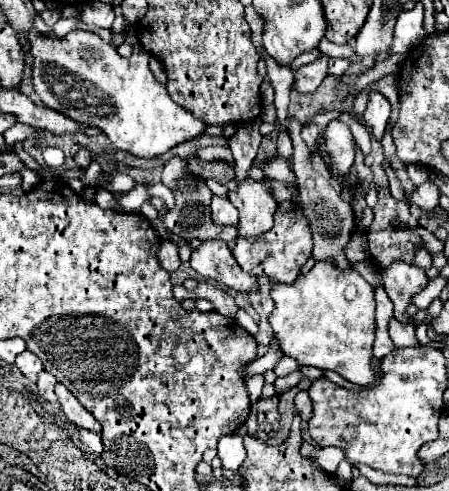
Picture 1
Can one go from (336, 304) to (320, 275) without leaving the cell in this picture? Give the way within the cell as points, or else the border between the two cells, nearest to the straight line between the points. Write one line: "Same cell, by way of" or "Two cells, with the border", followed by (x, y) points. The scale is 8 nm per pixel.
Same cell, by way of (324, 290)

